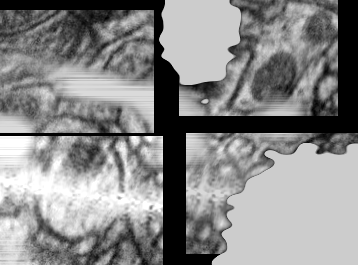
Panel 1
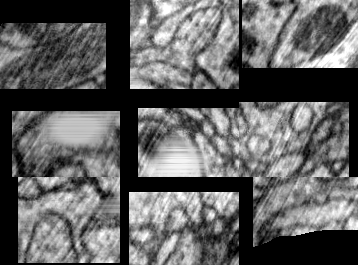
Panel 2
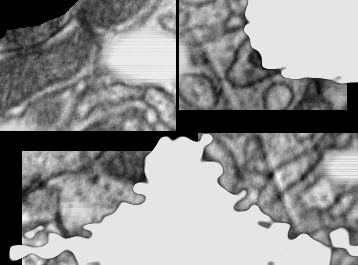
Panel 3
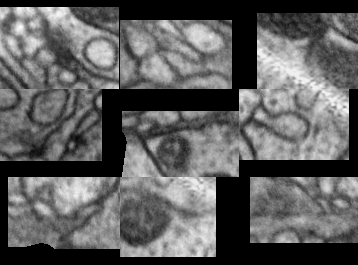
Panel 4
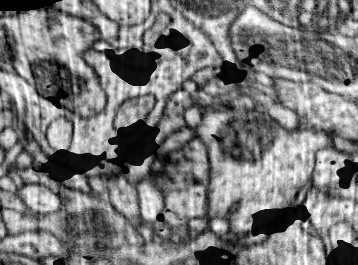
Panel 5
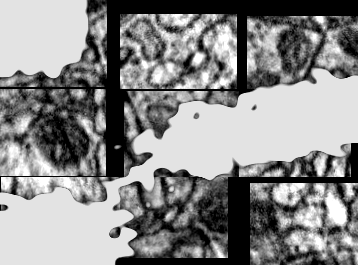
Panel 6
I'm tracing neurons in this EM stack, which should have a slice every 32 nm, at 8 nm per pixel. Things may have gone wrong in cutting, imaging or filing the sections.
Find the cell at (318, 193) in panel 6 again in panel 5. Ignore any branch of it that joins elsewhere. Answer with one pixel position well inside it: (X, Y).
(8, 201)

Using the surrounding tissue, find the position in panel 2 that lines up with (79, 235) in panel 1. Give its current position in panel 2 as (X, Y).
(139, 223)

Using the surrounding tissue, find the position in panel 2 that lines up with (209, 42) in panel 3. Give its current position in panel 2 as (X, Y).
(255, 20)

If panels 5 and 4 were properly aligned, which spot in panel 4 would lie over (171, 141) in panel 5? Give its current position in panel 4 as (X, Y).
(83, 125)

